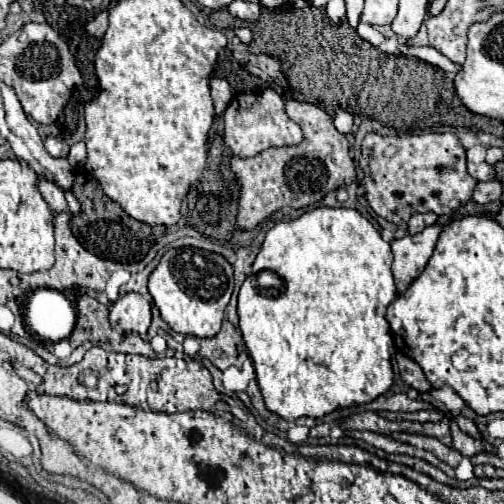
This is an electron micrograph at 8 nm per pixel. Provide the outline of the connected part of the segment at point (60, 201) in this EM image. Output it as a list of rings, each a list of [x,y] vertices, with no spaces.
[[[40,178],[38,190],[44,196],[44,200],[48,202],[48,206],[52,208],[52,212],[68,212],[68,204],[66,204],[66,198],[64,198],[64,192],[56,184],[46,182],[44,178]]]

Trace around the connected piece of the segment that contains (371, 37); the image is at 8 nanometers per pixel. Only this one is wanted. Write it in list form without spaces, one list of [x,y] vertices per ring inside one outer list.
[[[364,22],[358,24],[358,34],[360,34],[360,38],[364,38],[366,42],[370,42],[372,46],[380,46],[380,44],[384,42],[384,36],[382,36],[378,30],[374,30],[370,24],[364,24]]]

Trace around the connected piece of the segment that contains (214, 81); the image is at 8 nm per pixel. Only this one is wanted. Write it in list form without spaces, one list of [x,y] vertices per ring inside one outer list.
[[[212,76],[212,78],[210,78],[210,94],[212,94],[212,98],[214,98],[216,114],[220,116],[220,114],[226,110],[228,102],[232,100],[232,90],[230,90],[230,86],[228,86],[228,82],[226,82],[224,78]]]

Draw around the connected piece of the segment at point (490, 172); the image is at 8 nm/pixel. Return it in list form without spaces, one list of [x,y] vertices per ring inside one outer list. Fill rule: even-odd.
[[[468,162],[468,172],[474,180],[494,180],[494,168],[488,162]]]

